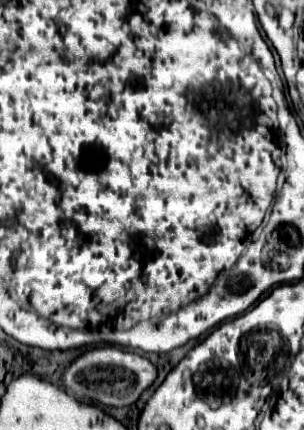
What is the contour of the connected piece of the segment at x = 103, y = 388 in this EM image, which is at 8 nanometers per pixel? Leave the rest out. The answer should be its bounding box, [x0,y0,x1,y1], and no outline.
[62,347,158,407]

